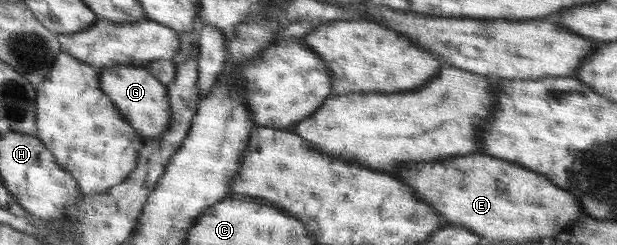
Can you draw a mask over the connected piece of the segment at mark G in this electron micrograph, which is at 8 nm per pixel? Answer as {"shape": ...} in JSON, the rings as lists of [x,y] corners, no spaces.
{"shape":[[[116,65],[113,68],[101,68],[100,85],[103,91],[116,104],[116,108],[144,139],[161,137],[169,127],[170,109],[168,87],[157,81],[145,67]]]}

